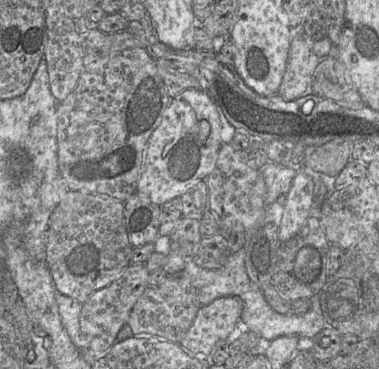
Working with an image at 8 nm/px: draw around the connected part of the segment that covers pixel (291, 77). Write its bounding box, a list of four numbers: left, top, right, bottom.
[277,30,319,101]

